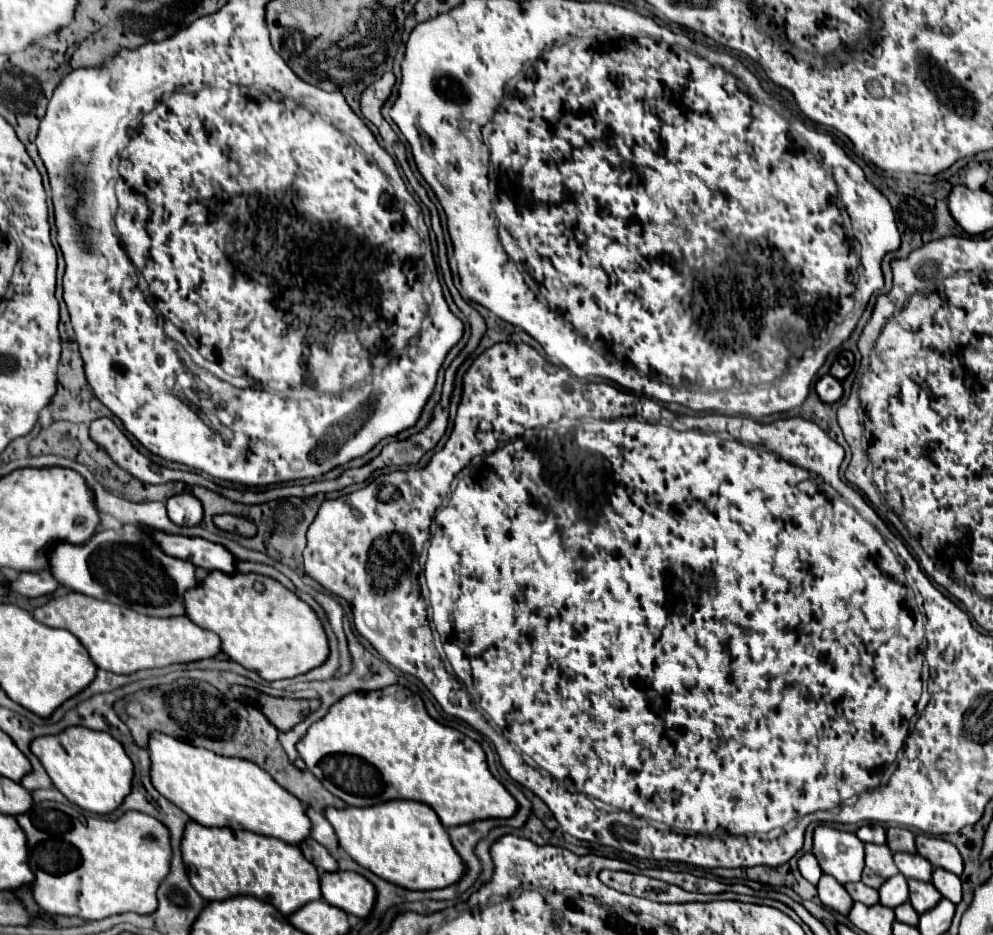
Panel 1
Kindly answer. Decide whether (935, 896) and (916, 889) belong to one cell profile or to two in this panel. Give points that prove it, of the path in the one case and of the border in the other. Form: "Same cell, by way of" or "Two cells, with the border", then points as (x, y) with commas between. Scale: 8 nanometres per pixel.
Same cell, by way of (925, 893)

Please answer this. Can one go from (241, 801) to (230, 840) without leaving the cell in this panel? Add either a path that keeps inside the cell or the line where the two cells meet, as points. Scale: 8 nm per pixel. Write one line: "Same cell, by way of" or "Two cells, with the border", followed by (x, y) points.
Two cells, with the border (190, 820), (196, 821), (205, 827), (226, 827), (232, 830), (252, 831), (259, 835), (282, 839), (285, 843), (299, 846)

